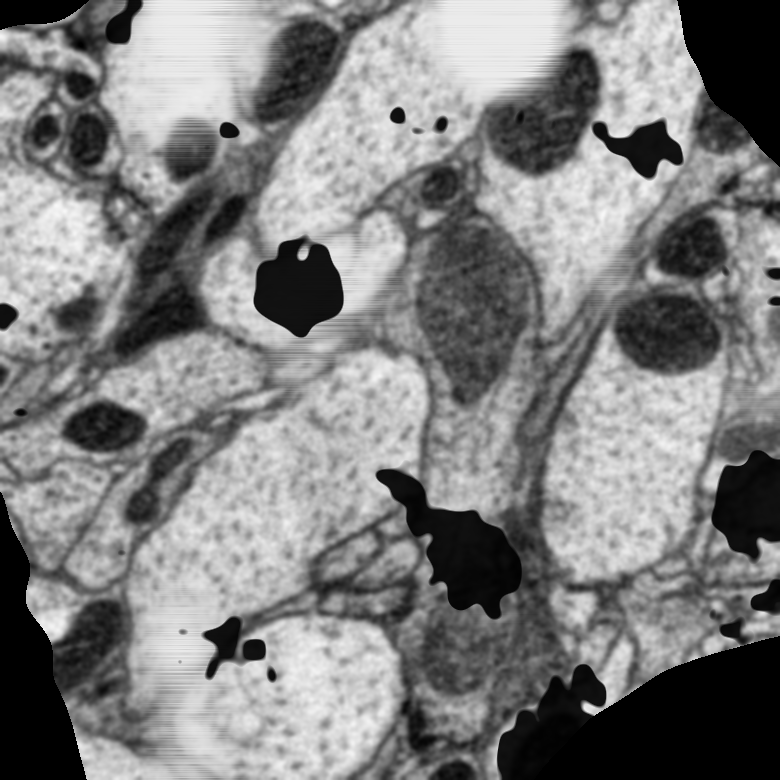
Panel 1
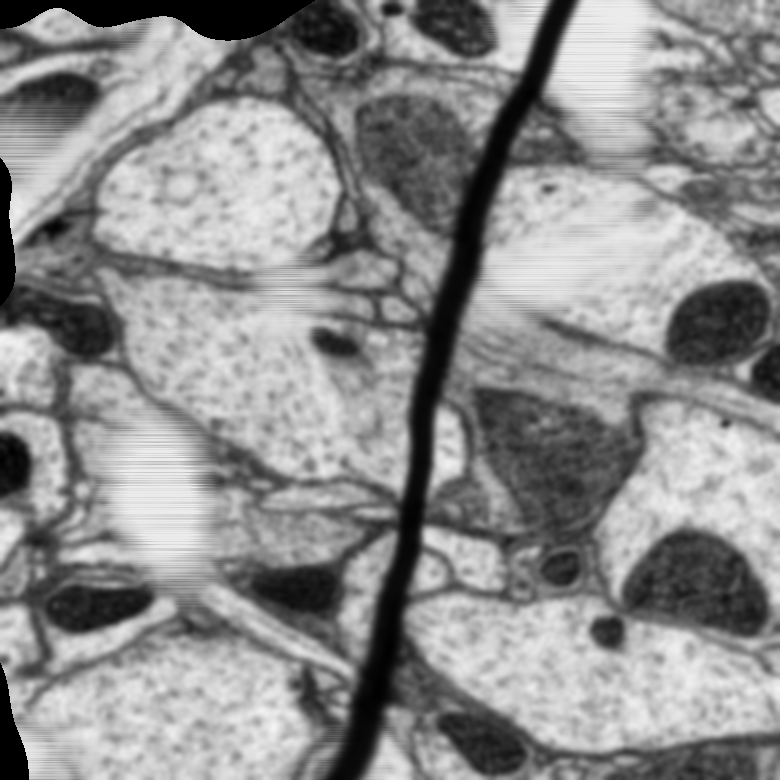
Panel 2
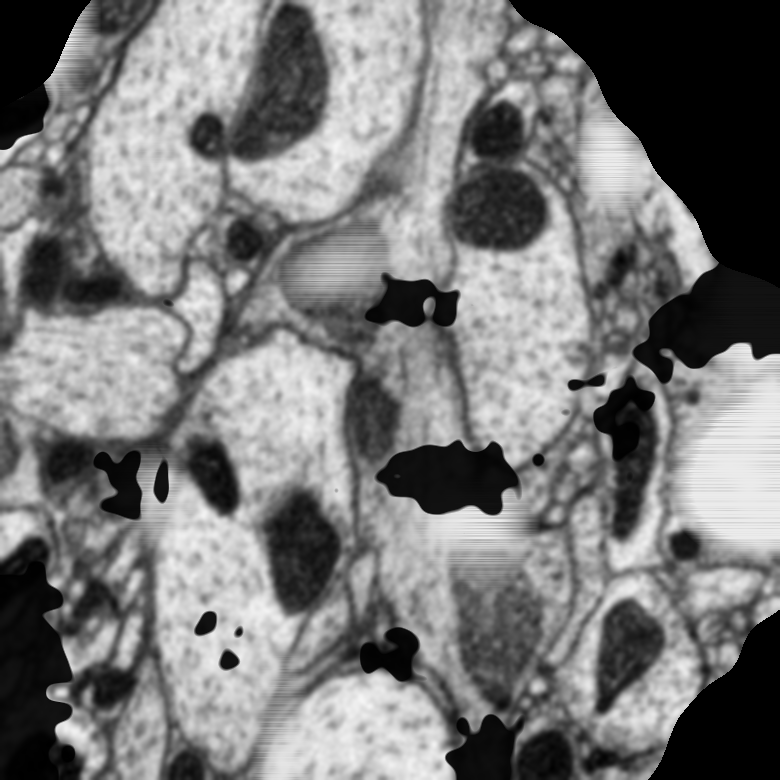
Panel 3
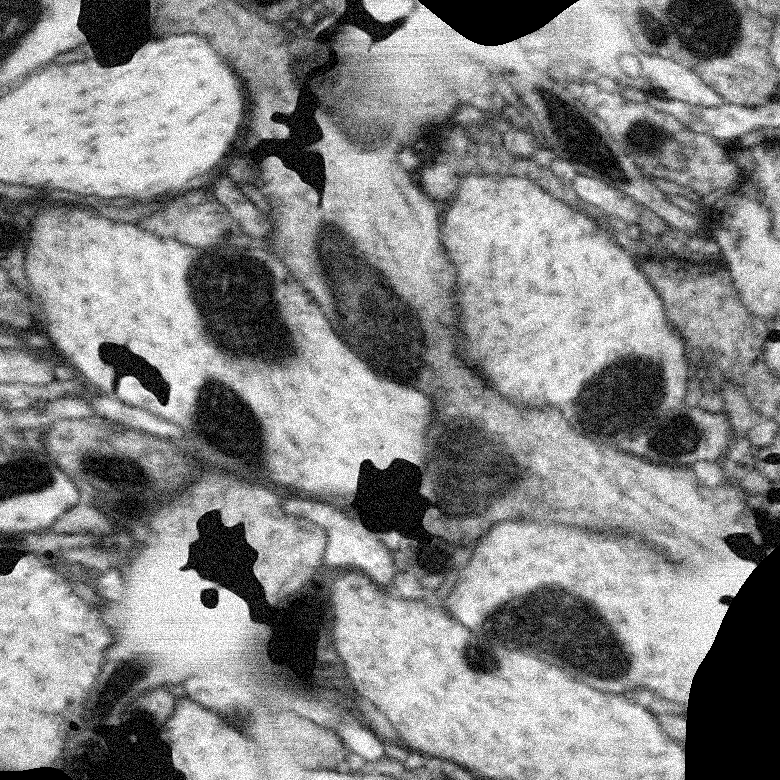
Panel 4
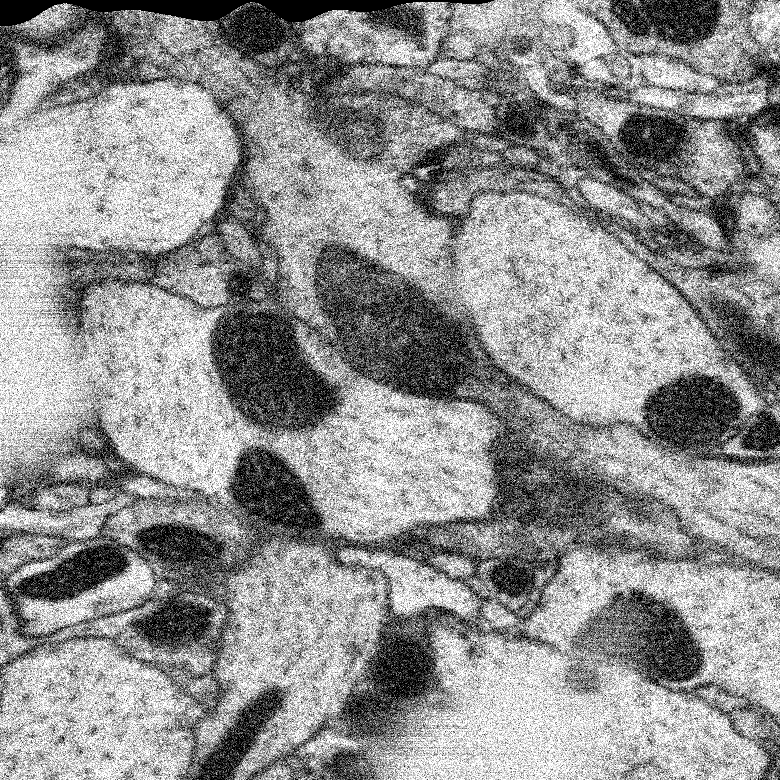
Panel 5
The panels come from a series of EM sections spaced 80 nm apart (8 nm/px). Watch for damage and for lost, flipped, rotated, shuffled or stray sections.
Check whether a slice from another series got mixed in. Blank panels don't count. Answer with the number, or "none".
none

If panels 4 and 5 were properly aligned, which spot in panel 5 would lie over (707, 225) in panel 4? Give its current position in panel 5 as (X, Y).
(725, 227)

